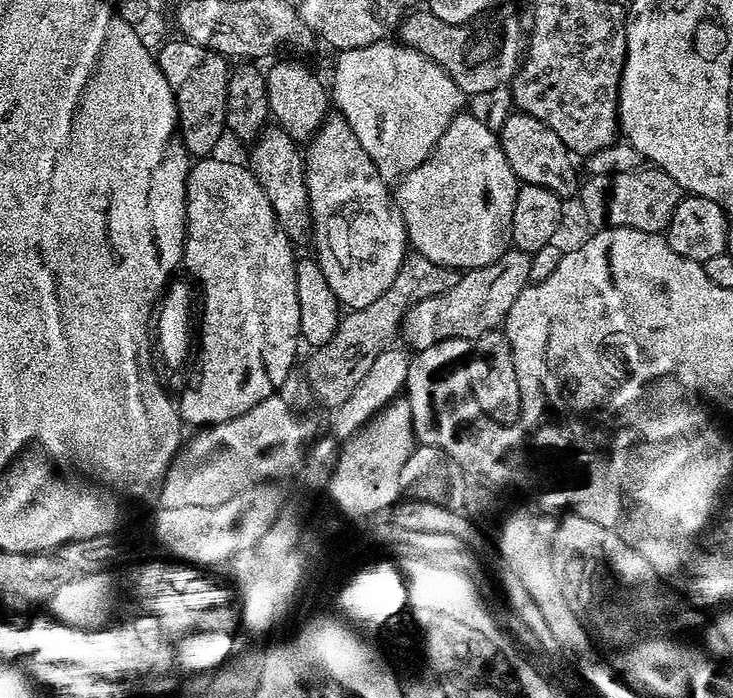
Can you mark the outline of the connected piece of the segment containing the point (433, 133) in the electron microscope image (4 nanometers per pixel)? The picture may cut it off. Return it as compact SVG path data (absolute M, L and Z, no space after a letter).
M383 40L378 43L372 43L366 47L341 49L337 53L338 58L334 66L332 84L330 80L330 96L335 107L337 104L339 113L344 117L344 120L353 130L354 134L357 135L358 142L360 142L362 148L366 150L366 154L370 154L371 160L378 166L379 173L389 182L400 179L401 176L404 176L412 169L416 169L422 161L428 159L434 145L438 142L438 138L445 132L446 126L448 126L457 113L465 107L464 103L466 103L466 97L461 88L458 87L450 76L434 61L426 58L420 51L416 51L408 45L403 45L399 42L393 42L392 44L392 42L393 41L390 40Z

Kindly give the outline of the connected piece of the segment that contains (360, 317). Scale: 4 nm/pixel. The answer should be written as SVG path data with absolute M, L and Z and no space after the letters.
M409 251L404 257L402 266L398 266L398 274L394 274L394 282L390 282L382 298L378 298L378 302L365 308L345 311L341 315L334 338L330 338L326 346L311 353L312 357L304 368L309 390L326 407L339 410L346 402L346 398L354 394L358 382L366 378L378 354L393 347L400 334L400 324L404 321L404 315L410 310L410 306L422 302L424 298L434 298L434 294L446 294L450 286L458 283L460 275L457 269L438 266L438 262L430 262L430 258L426 258L420 252Z

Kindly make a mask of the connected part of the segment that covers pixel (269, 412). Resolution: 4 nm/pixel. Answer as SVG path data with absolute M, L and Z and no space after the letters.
M283 395L258 402L258 406L230 422L210 424L193 431L196 433L181 443L180 451L160 483L159 507L218 506L251 484L275 481L287 468L295 464L297 467L310 440L308 424Z

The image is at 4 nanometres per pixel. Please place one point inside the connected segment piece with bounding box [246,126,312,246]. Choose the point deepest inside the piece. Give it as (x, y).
(277, 165)

